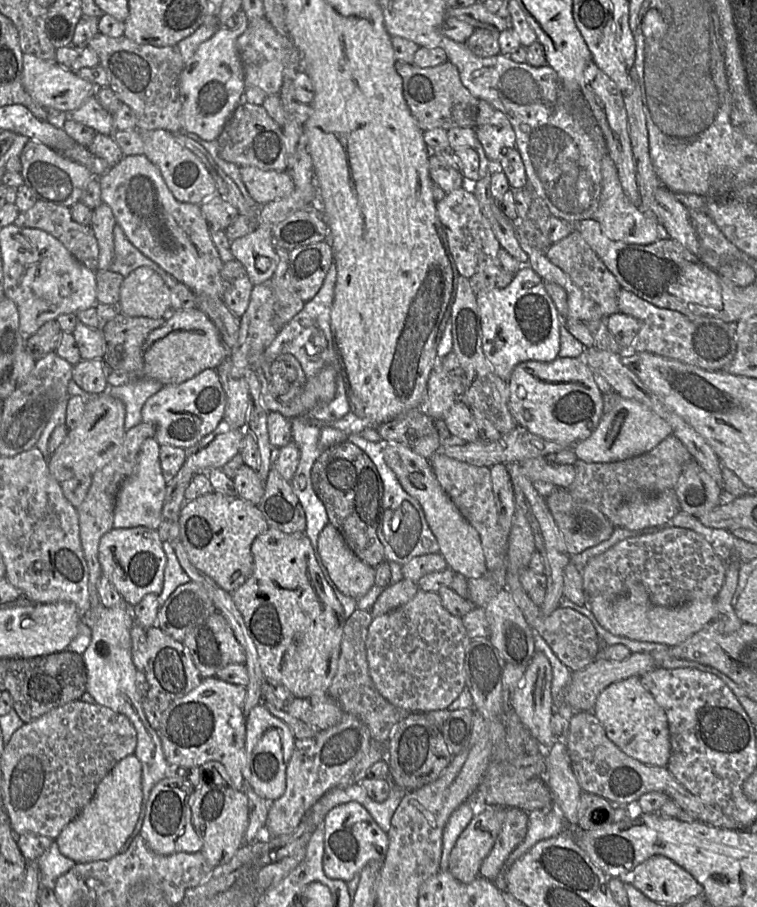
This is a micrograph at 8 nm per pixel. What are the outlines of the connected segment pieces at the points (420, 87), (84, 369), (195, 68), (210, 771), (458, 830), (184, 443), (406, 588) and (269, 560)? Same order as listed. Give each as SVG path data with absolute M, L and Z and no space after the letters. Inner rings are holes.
M396 61L395 69L403 79L407 105L422 131L435 128L476 129L479 99L462 84L457 67L447 61L435 67L421 68L413 63Z
M102 359L81 360L73 366L75 383L88 394L100 394L107 391L109 367Z
M241 9L234 18L234 26L221 26L183 67L180 75L181 127L187 134L195 134L206 141L216 141L227 120L244 100L244 71L237 49L237 39L244 33L249 20Z
M209 761L200 768L199 785L191 798L193 826L202 840L201 852L212 868L227 863L244 844L249 824L248 797L244 789L237 789L225 767L218 761Z
M472 799L462 803L450 815L442 835L442 855L439 865L440 870L447 870L448 859L452 848L454 847L458 837L468 826L474 815L478 811L478 807L472 803Z
M205 369L179 384L165 385L152 395L142 408L142 422L156 428L155 439L160 445L183 449L197 444L212 433L224 420L226 396L216 369Z
M407 578L395 584L390 584L384 588L370 609L372 616L383 615L404 605L414 598L419 589L416 582Z
M269 527L254 539L251 552L254 560L253 572L232 593L232 597L255 645L265 680L282 685L297 698L328 692L337 671L347 619L343 606L322 574L310 539L305 532L287 534Z

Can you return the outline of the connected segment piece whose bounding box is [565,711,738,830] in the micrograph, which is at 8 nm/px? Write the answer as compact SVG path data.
M591 711L575 712L572 716L566 745L572 770L583 792L601 796L619 807L634 807L641 796L661 792L674 801L682 811L695 821L714 827L737 830L738 824L719 808L703 803L697 796L679 783L666 767L644 764L621 751L606 735L606 732Z

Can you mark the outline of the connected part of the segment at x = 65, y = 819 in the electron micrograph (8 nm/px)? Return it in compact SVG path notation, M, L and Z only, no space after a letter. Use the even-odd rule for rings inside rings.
M75 700L24 723L4 745L1 757L1 796L16 836L35 833L55 840L93 798L98 784L123 758L135 752L137 734L123 714L97 703Z

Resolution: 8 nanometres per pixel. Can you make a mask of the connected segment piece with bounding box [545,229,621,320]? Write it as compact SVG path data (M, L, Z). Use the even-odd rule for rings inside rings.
M574 229L567 237L552 244L545 253L551 263L559 267L576 286L599 305L605 320L609 315L618 312L617 297L621 286L579 231Z

